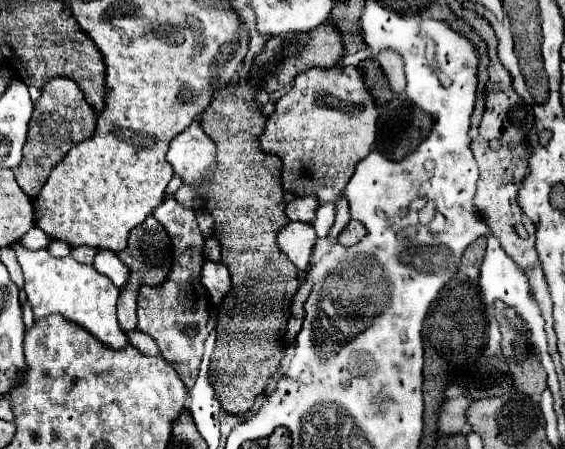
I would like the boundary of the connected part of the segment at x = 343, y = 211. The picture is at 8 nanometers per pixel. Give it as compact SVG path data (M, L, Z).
M340 198L340 200L336 202L336 206L338 206L338 210L336 210L336 222L334 222L332 230L330 230L330 238L336 238L336 236L342 232L342 228L348 224L348 220L350 220L348 202L346 202L344 198Z

